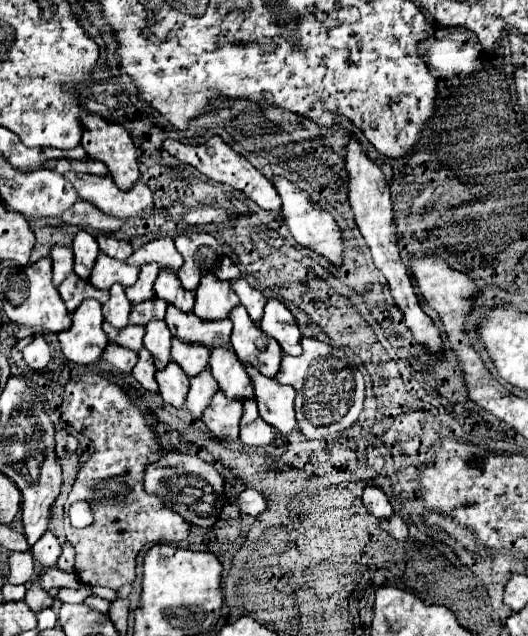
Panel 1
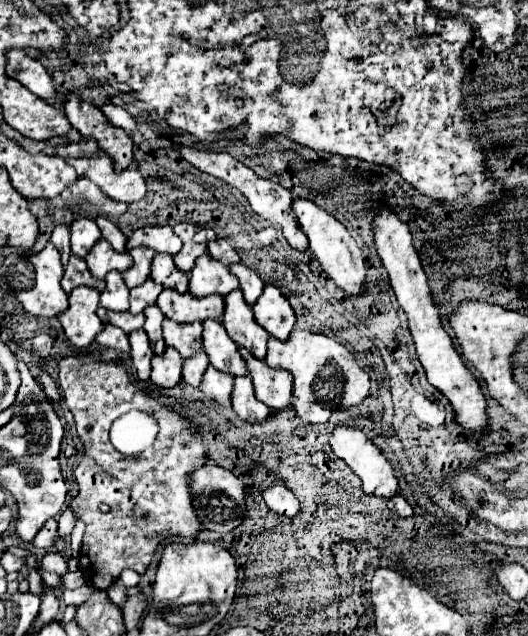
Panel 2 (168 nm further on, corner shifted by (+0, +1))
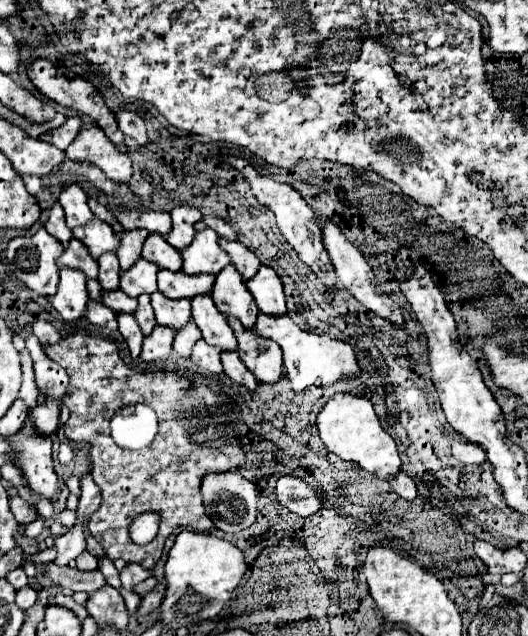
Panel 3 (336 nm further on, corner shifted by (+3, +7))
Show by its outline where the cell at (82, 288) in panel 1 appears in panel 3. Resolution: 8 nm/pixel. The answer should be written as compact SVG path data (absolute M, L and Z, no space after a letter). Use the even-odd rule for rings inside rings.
M73 237L69 241L69 247L63 251L63 255L57 261L57 267L69 267L69 269L79 269L87 275L87 279L97 279L99 273L99 265L93 257L89 257L87 249L83 245L79 245L79 241Z

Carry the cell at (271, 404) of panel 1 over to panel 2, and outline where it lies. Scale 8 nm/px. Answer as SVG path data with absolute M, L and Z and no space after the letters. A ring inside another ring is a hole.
M240 347L240 353L248 365L254 393L256 397L266 403L270 409L284 409L292 403L292 375L286 369L268 367L266 361L254 359L250 351Z

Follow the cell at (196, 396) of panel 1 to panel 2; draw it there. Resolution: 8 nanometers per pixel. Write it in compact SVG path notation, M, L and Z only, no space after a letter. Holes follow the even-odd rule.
M198 351L198 355L192 355L188 361L184 361L184 381L188 385L192 385L194 389L200 387L200 379L202 379L202 373L206 371L206 367L210 365L208 361L208 355L204 351Z

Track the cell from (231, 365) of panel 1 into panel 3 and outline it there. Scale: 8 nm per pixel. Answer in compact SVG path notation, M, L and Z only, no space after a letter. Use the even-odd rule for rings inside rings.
M211 295L193 297L191 307L193 307L193 321L201 329L203 339L209 345L219 347L223 351L235 351L237 349L235 335L227 323L227 319L219 313L215 303L211 301Z

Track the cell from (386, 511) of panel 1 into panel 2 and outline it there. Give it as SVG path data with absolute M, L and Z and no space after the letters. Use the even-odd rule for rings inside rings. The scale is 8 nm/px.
M338 425L332 435L330 435L330 447L338 459L342 459L360 479L362 479L362 489L368 495L376 495L382 499L390 499L398 491L398 479L394 475L392 463L382 455L380 447L372 443L372 437L366 435L360 427L348 427L348 425Z

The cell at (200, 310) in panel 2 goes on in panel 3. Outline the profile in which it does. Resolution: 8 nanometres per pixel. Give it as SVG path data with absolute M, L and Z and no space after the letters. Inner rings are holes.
M167 269L159 271L157 277L159 291L169 299L193 299L195 295L209 295L215 283L215 275L199 275L191 277L183 271L179 273L167 273Z

